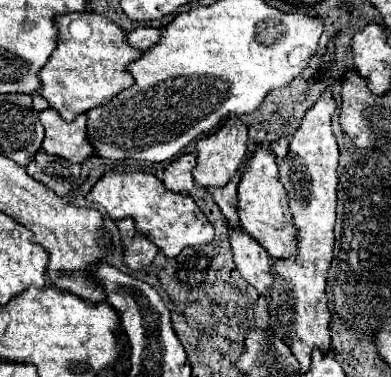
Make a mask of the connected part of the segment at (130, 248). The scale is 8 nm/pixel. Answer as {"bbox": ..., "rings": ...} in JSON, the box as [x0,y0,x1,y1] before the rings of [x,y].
{"bbox":[116,218,158,268],"rings":[[[124,218],[116,224],[124,244],[124,264],[128,268],[150,268],[154,256],[158,254],[158,248],[134,228],[134,222],[130,218]]]}

